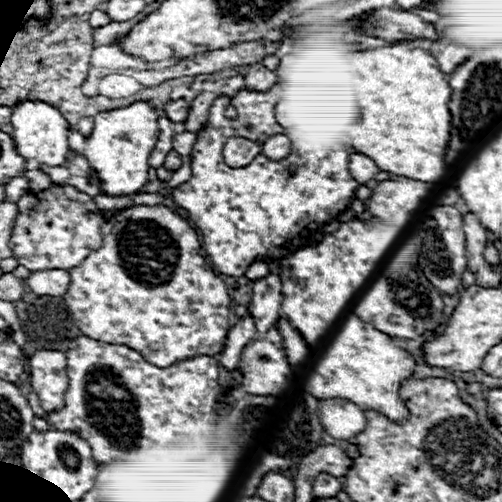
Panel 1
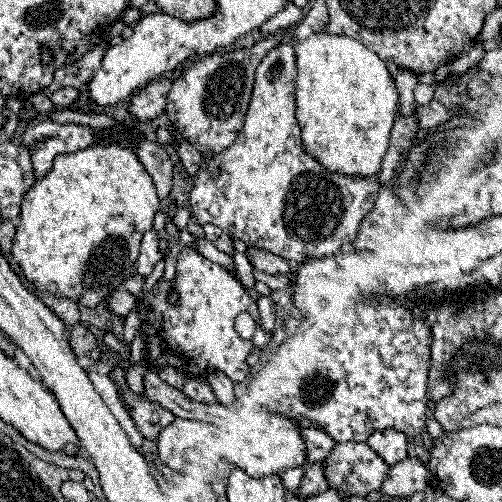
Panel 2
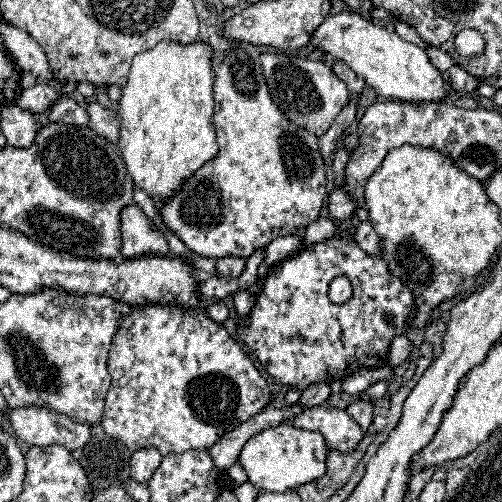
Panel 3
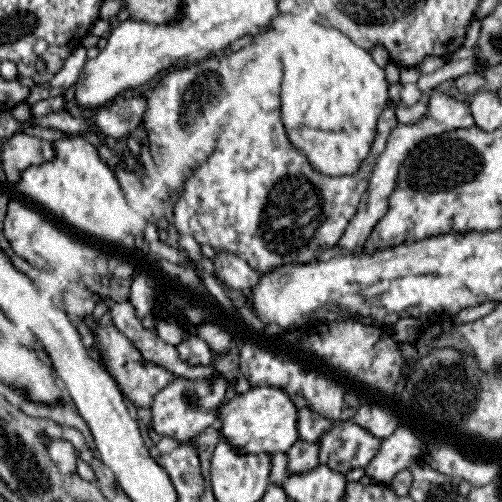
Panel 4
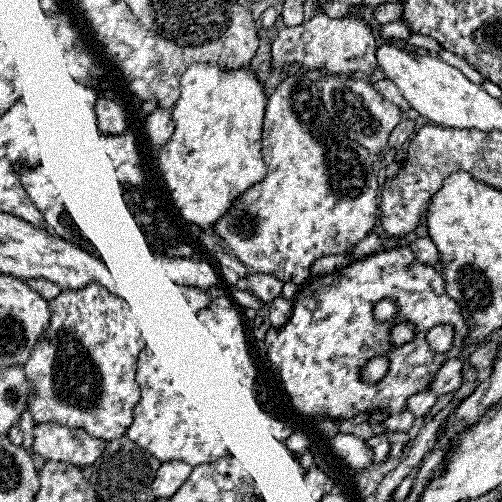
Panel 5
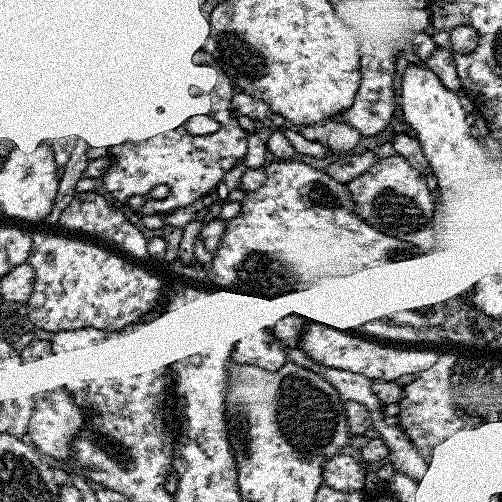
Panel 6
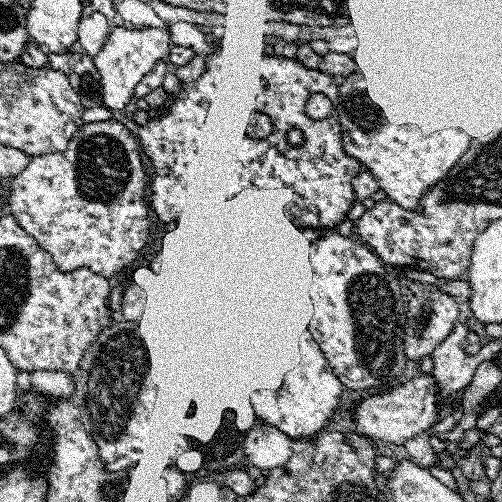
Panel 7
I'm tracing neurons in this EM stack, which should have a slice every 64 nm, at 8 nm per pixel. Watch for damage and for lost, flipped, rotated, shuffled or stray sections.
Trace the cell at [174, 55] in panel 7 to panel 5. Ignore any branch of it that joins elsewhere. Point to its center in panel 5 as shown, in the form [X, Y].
[381, 446]

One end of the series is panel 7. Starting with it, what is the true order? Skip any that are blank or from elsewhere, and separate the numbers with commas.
7, 1, 5, 3, 6, 2, 4

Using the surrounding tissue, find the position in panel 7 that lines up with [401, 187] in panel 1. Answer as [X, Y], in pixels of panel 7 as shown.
[390, 214]

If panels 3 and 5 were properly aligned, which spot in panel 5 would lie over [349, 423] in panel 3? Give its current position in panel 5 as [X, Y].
[369, 451]

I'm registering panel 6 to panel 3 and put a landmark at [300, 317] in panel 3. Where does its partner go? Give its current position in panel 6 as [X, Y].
[166, 164]

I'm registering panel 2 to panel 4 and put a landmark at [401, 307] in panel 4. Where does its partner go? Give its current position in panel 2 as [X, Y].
[433, 284]

